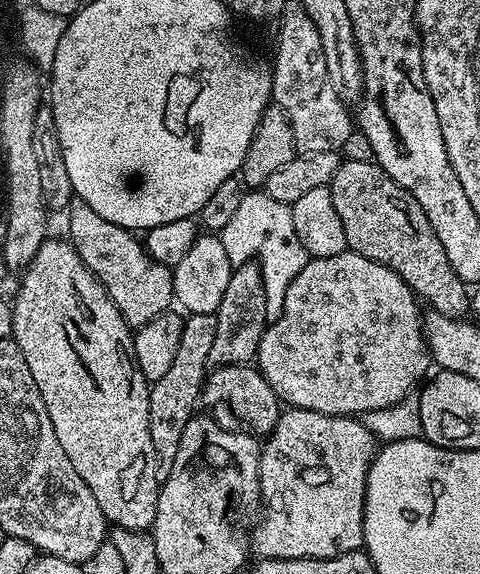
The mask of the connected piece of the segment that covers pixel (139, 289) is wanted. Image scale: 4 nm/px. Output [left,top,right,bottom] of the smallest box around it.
[65,197,175,329]

